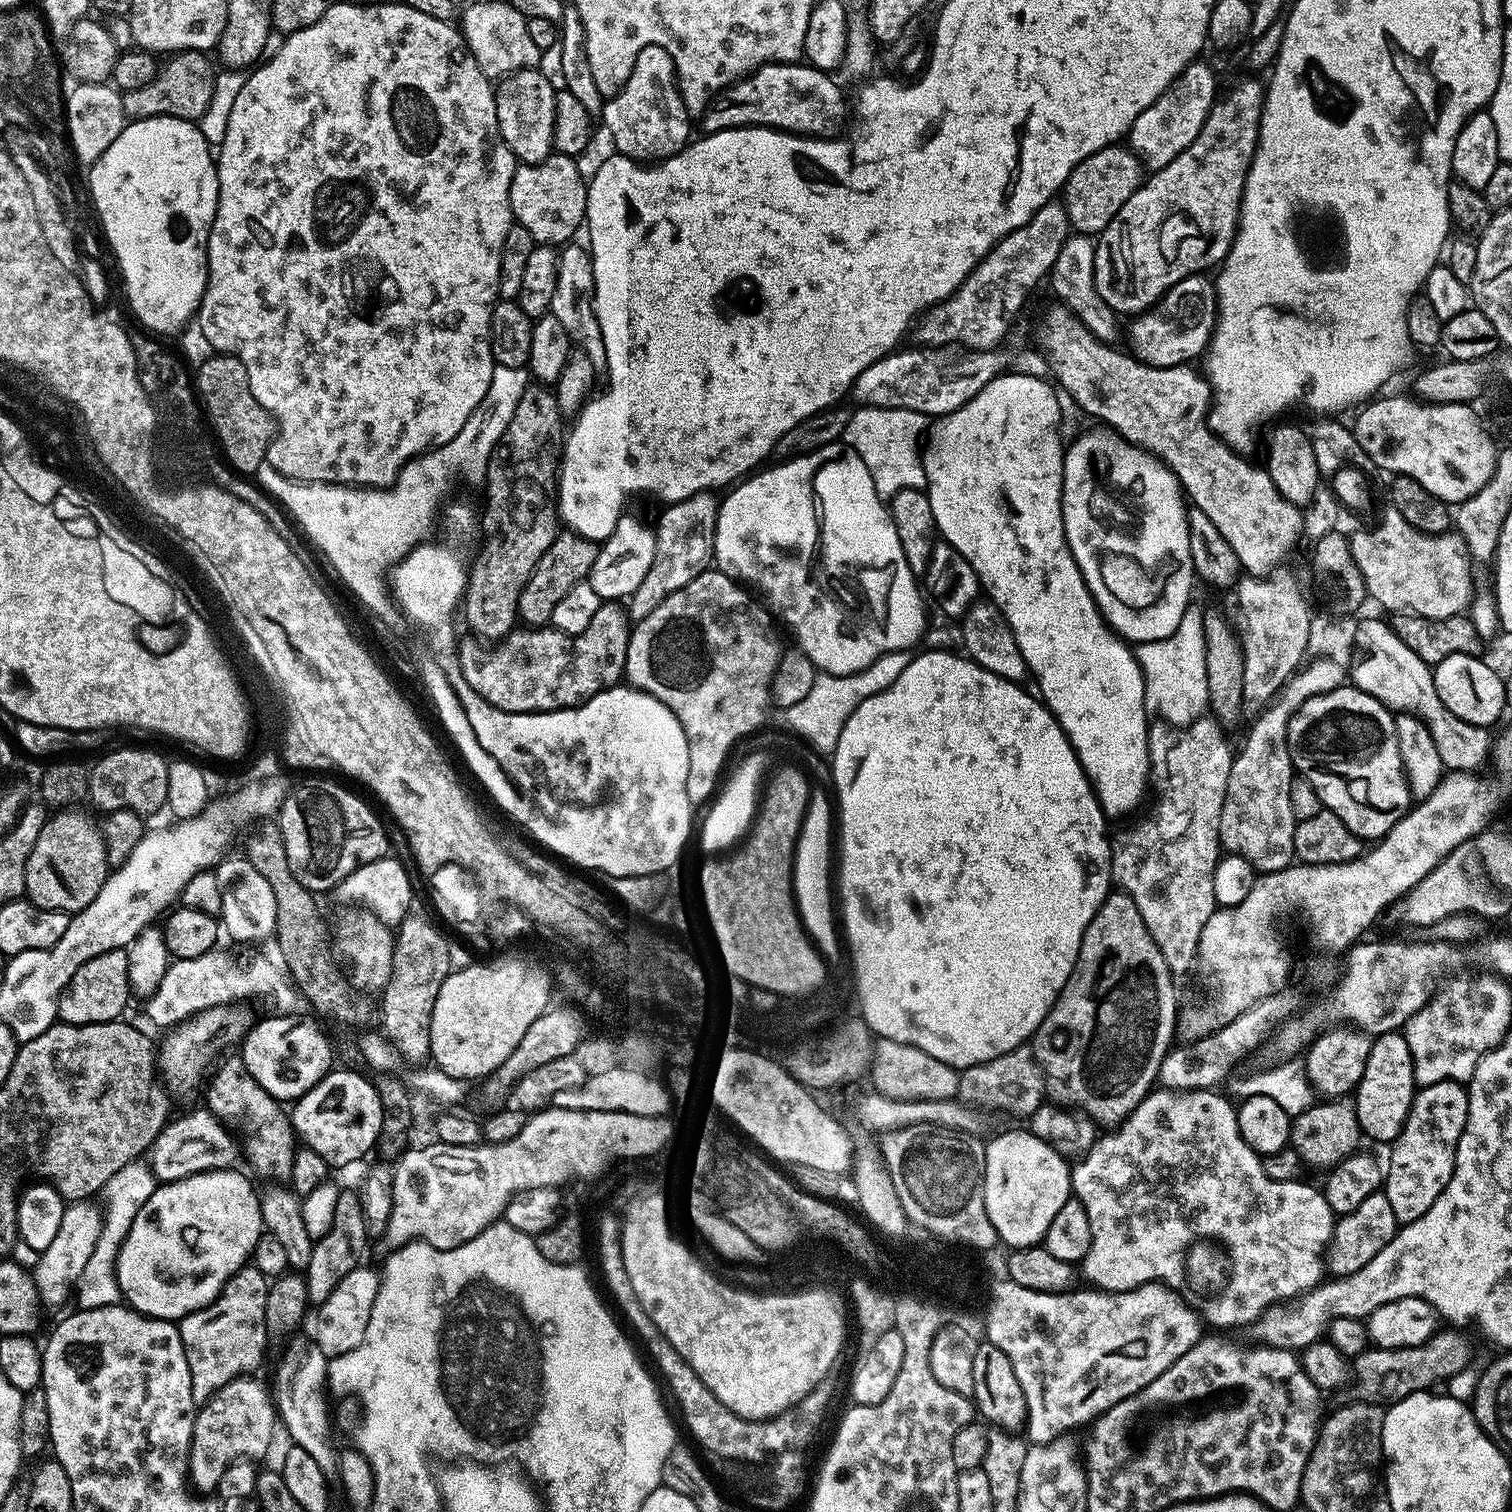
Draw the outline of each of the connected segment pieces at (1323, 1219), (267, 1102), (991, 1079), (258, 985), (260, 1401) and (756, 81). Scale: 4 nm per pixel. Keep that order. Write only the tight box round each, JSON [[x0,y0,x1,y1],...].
[[1071,1090,1334,1330],[206,1055,298,1182],[959,1043,1046,1118],[145,950,301,1030],[188,1376,278,1493],[699,62,844,134]]

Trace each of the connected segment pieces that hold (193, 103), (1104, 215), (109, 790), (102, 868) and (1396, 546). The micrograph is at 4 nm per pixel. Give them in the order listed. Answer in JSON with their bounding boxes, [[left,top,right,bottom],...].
[[123,50,217,122],[1062,146,1145,234],[88,748,169,814],[24,810,108,914],[1351,507,1473,620]]

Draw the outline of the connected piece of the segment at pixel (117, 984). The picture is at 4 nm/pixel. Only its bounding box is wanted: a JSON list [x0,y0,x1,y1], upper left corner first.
[59,948,130,1024]

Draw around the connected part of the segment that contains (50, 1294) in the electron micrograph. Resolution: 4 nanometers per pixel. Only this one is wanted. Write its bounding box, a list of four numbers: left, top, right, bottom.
[34,1200,104,1305]

